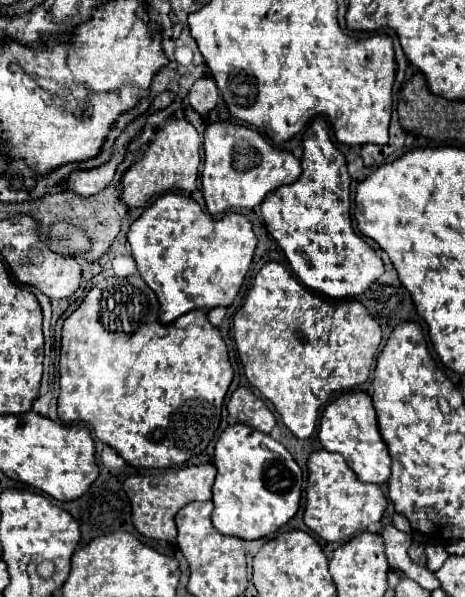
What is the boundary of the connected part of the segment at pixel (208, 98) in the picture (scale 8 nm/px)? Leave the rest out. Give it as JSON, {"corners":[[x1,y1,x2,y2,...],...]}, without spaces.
{"corners":[[206,76,198,82,194,82,194,86,190,88,190,94,188,94,188,102,198,114,206,114,218,104,218,96,220,96,218,86,214,84,214,80,210,76]]}

